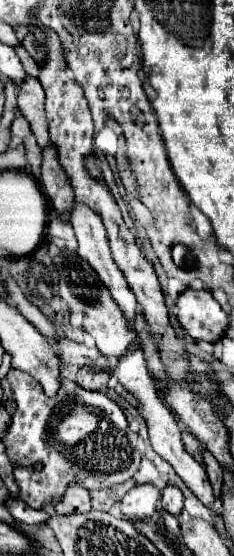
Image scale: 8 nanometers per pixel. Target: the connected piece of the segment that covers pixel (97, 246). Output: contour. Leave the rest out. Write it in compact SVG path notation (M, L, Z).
M74 203L74 207L72 207L72 211L70 211L70 223L72 223L72 227L74 227L74 233L76 233L76 239L78 239L78 255L84 259L84 261L88 261L90 265L92 265L92 269L98 273L98 277L100 277L100 281L108 287L108 291L110 291L110 295L112 295L112 299L116 299L116 305L120 307L120 311L122 311L122 315L124 315L124 319L126 319L126 323L128 323L128 327L132 327L134 329L134 317L136 317L136 313L138 313L138 309L140 309L140 305L136 303L136 295L132 293L132 289L128 287L128 283L126 283L126 279L124 279L124 275L120 273L120 269L116 267L116 263L114 263L114 259L112 259L112 255L110 255L110 247L108 247L108 237L106 237L106 231L104 231L104 225L102 225L102 219L88 207L88 205L82 205L82 203Z

